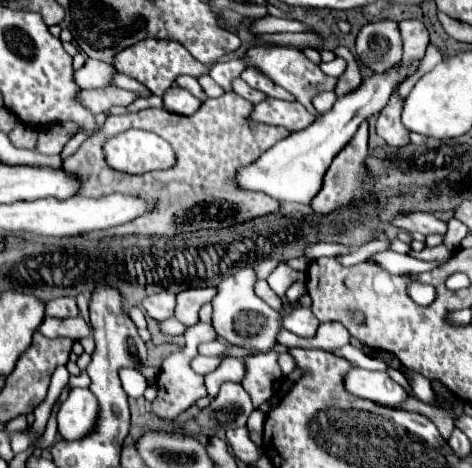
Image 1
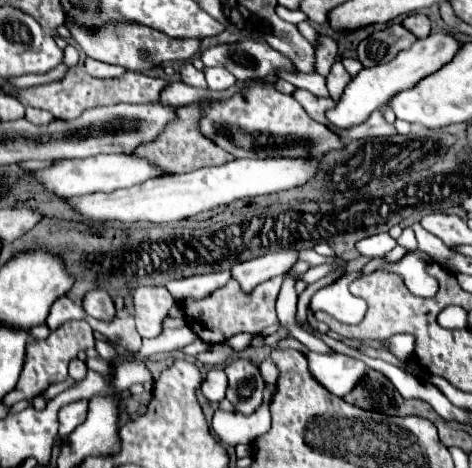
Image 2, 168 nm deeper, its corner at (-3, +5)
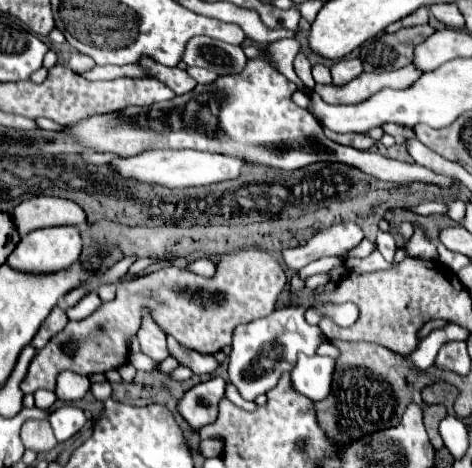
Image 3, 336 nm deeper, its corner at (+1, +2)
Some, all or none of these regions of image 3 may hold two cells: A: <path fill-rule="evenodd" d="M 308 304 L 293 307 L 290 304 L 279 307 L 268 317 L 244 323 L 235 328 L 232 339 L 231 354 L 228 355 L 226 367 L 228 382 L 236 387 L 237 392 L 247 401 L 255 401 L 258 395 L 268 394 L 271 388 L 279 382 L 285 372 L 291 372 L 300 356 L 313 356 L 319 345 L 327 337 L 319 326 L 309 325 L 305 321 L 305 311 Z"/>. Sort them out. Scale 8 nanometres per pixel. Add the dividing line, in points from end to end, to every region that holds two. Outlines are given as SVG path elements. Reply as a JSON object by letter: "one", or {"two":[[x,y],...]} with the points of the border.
{"A":"one"}

